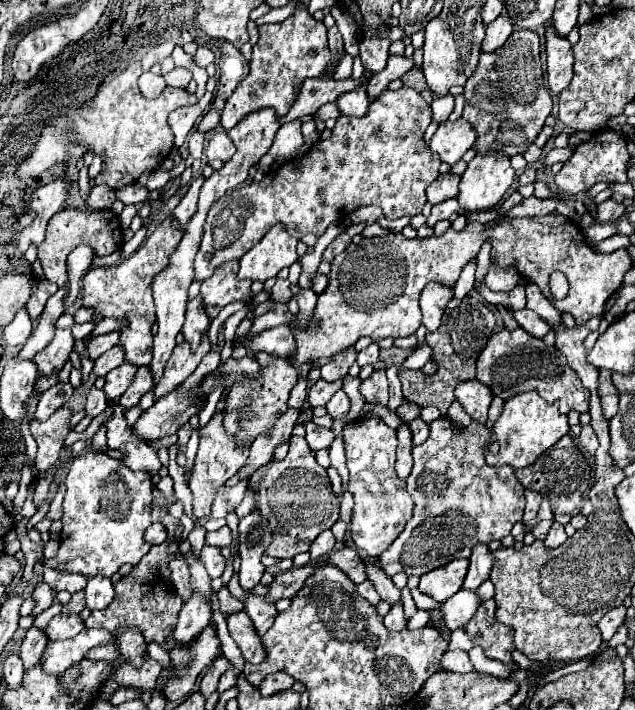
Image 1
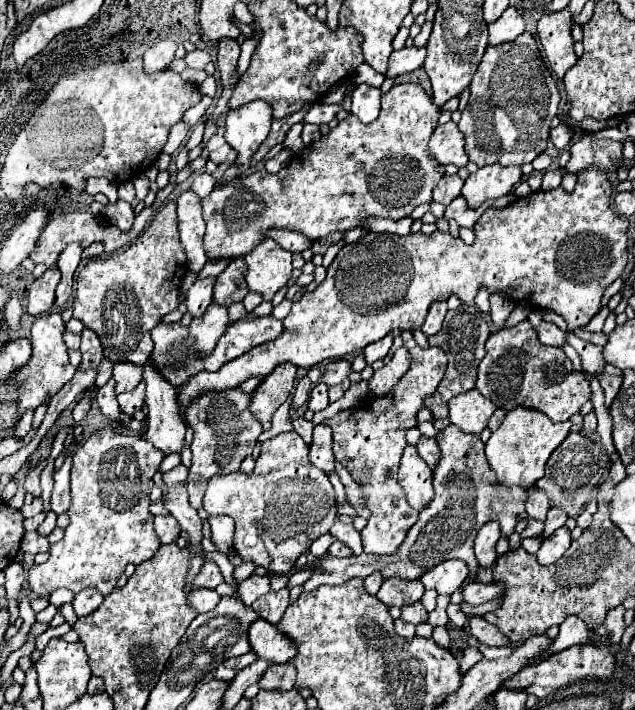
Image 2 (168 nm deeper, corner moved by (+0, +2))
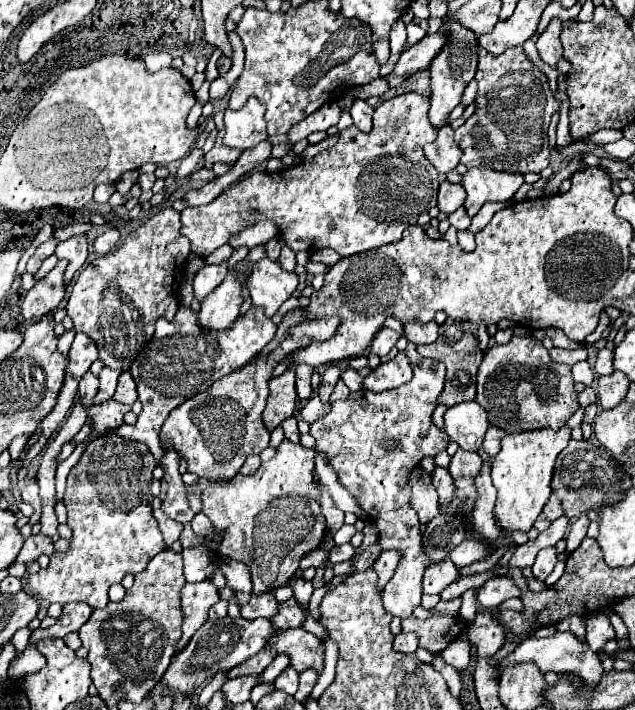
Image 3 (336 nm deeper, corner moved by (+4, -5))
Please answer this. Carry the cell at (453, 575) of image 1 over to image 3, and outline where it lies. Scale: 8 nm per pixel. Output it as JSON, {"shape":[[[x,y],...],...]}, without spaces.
{"shape":[[[444,558],[442,562],[434,562],[424,572],[424,594],[440,594],[450,582],[458,580],[458,568],[450,562],[450,558]]]}

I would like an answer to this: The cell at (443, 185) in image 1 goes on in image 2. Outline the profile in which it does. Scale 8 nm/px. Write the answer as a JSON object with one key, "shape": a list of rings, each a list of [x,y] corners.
{"shape":[[[444,175],[440,183],[434,187],[434,201],[442,205],[450,205],[452,199],[456,199],[462,191],[462,179],[458,175]]]}

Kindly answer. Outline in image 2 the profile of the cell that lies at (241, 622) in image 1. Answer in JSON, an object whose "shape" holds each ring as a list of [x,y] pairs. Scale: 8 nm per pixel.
{"shape":[[[256,619],[248,629],[248,641],[258,659],[266,659],[270,663],[286,663],[296,651],[294,643],[282,635],[276,625],[266,623],[264,619]]]}

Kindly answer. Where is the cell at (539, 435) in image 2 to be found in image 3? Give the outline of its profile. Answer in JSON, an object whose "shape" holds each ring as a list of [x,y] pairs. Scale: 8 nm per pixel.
{"shape":[[[562,426],[560,430],[532,430],[532,432],[516,432],[508,434],[502,440],[502,450],[496,458],[492,458],[492,480],[498,490],[498,500],[494,508],[496,524],[502,532],[510,534],[514,530],[528,532],[536,518],[540,516],[544,504],[548,502],[552,488],[554,462],[558,454],[566,448],[570,440],[570,428]]]}

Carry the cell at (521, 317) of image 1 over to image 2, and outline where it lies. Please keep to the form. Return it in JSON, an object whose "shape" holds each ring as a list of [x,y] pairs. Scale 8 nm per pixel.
{"shape":[[[534,311],[534,313],[530,315],[530,323],[532,323],[532,327],[534,327],[534,331],[538,333],[538,337],[540,337],[542,343],[546,343],[546,345],[556,345],[556,347],[560,347],[560,345],[566,343],[566,341],[564,341],[564,333],[562,333],[554,323],[544,321],[542,315],[540,315],[540,311]]]}

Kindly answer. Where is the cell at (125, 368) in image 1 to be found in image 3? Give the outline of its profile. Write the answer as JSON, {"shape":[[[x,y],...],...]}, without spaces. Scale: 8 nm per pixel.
{"shape":[[[124,372],[120,376],[116,394],[112,398],[116,402],[120,402],[120,404],[134,404],[136,402],[136,384],[134,384],[134,380],[132,380],[132,376],[128,372]]]}

